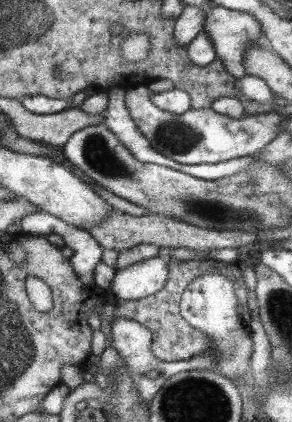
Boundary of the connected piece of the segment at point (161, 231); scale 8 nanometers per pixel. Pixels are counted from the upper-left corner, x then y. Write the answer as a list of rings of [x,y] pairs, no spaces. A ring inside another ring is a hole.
[[[114,209],[107,216],[107,221],[95,224],[95,226],[89,226],[88,232],[101,247],[116,250],[118,253],[121,250],[127,250],[137,244],[143,243],[155,244],[160,248],[176,248],[179,246],[196,251],[209,251],[209,249],[239,248],[241,245],[247,245],[247,243],[259,240],[259,237],[241,230],[215,231],[173,219],[173,217],[169,216],[153,213],[133,216]]]

